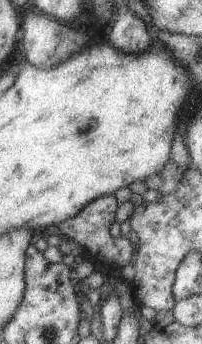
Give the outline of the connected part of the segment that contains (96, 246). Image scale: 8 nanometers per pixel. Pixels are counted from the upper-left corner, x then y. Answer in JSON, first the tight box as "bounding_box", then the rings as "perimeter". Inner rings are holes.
{"bounding_box":[58,195,135,279],"perimeter":[[[115,195],[101,196],[101,198],[86,205],[85,209],[82,209],[77,216],[73,216],[58,225],[62,238],[70,239],[79,244],[86,252],[88,261],[95,266],[107,268],[107,274],[114,279],[121,269],[123,270],[131,262],[135,250],[135,246],[131,244],[127,235],[115,238],[110,234],[111,226],[116,222],[116,213],[120,205]]]}

